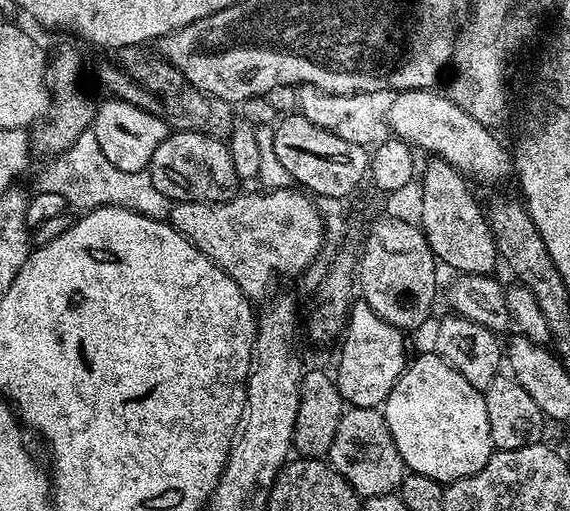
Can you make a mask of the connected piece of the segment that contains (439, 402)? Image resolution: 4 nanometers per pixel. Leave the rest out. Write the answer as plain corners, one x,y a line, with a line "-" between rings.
438,352
423,353
419,358
412,360
407,368
403,370
402,375
397,379
397,383
393,387
393,391
389,391
387,400
381,406
381,412
385,423
389,427
389,431
393,435
393,443
397,443
397,451
401,455
404,466
412,473
420,473
421,475
429,475
429,479
437,479
444,483
452,481
460,481
469,475
479,473
481,467
485,467
485,463
489,463
493,446
491,443
491,432
489,431
489,411
485,411
485,399
483,393
477,387
473,387
473,383
469,383
469,379
465,379
465,375
461,375
451,364
443,360

